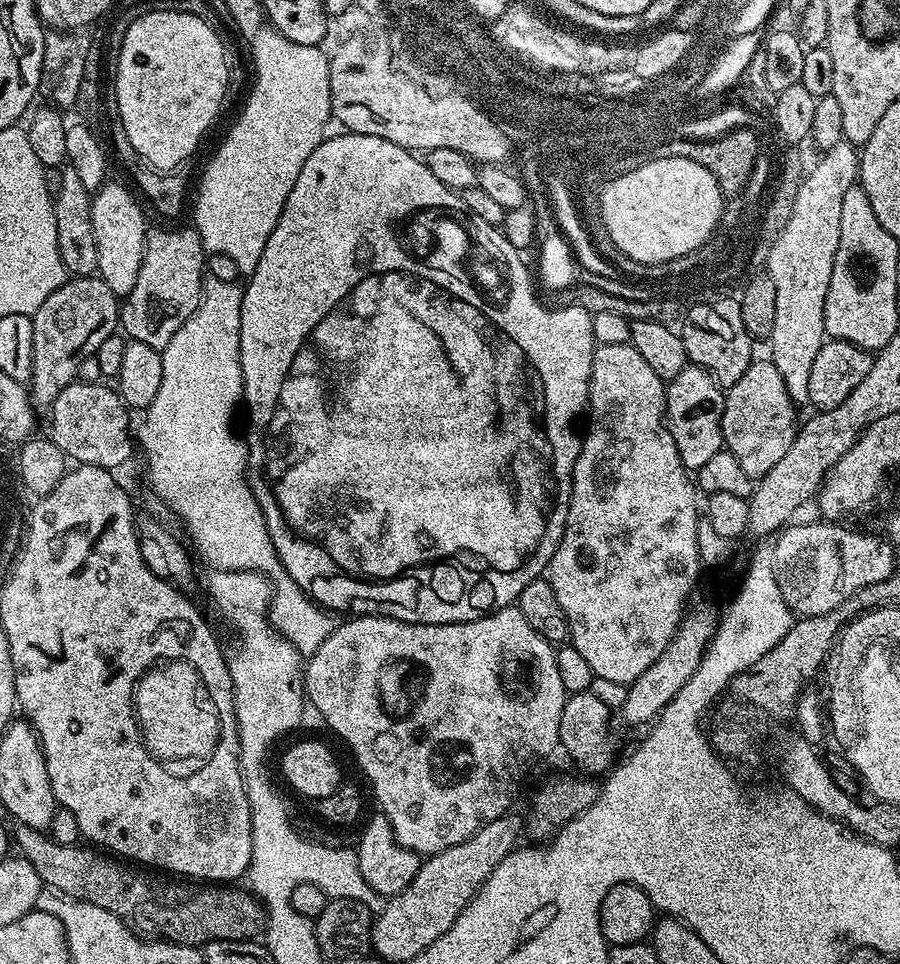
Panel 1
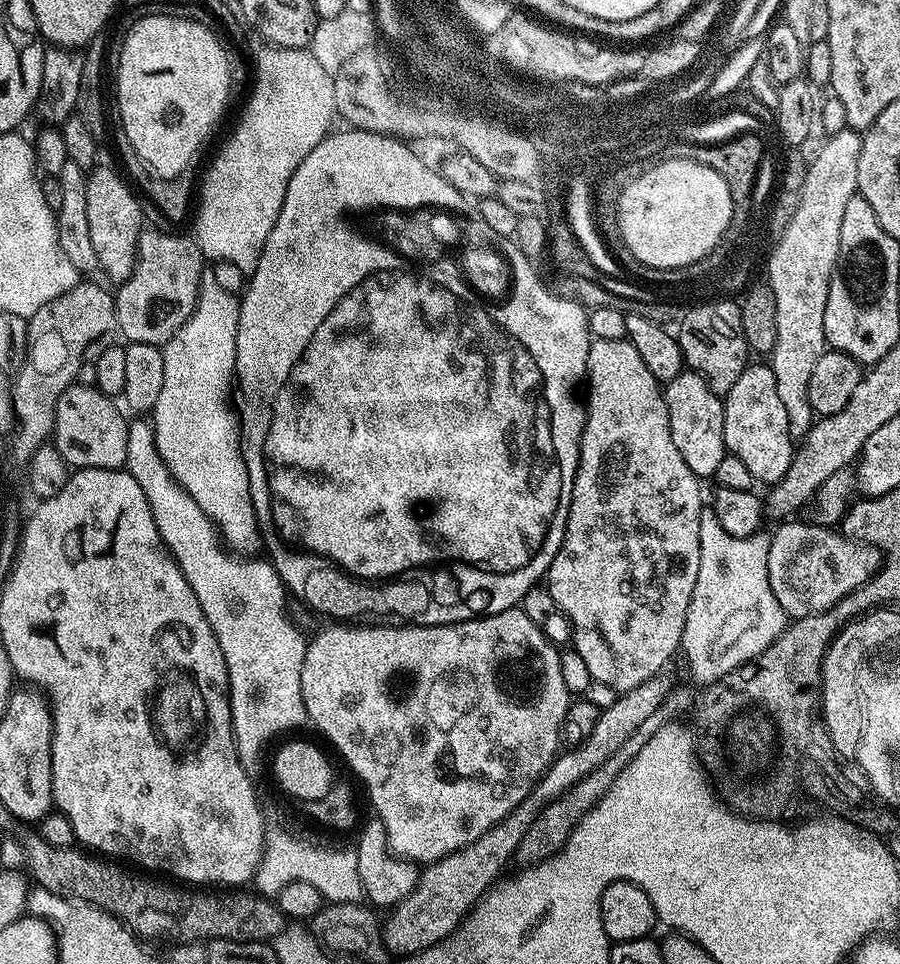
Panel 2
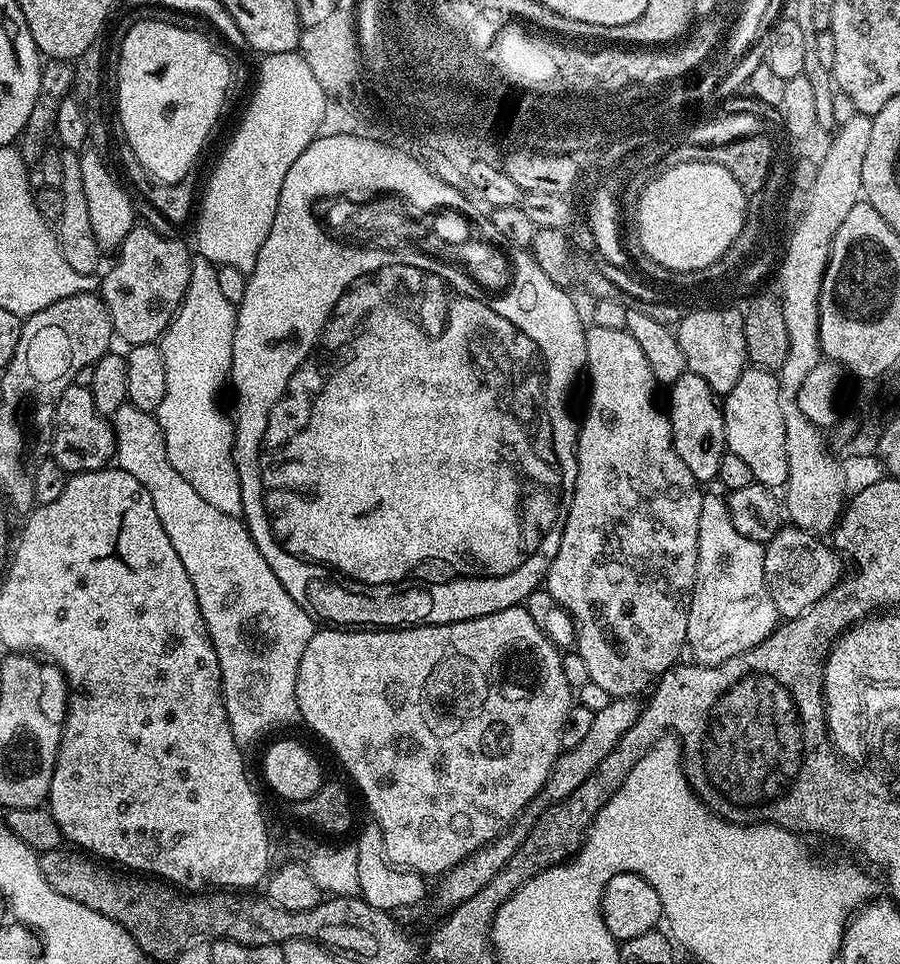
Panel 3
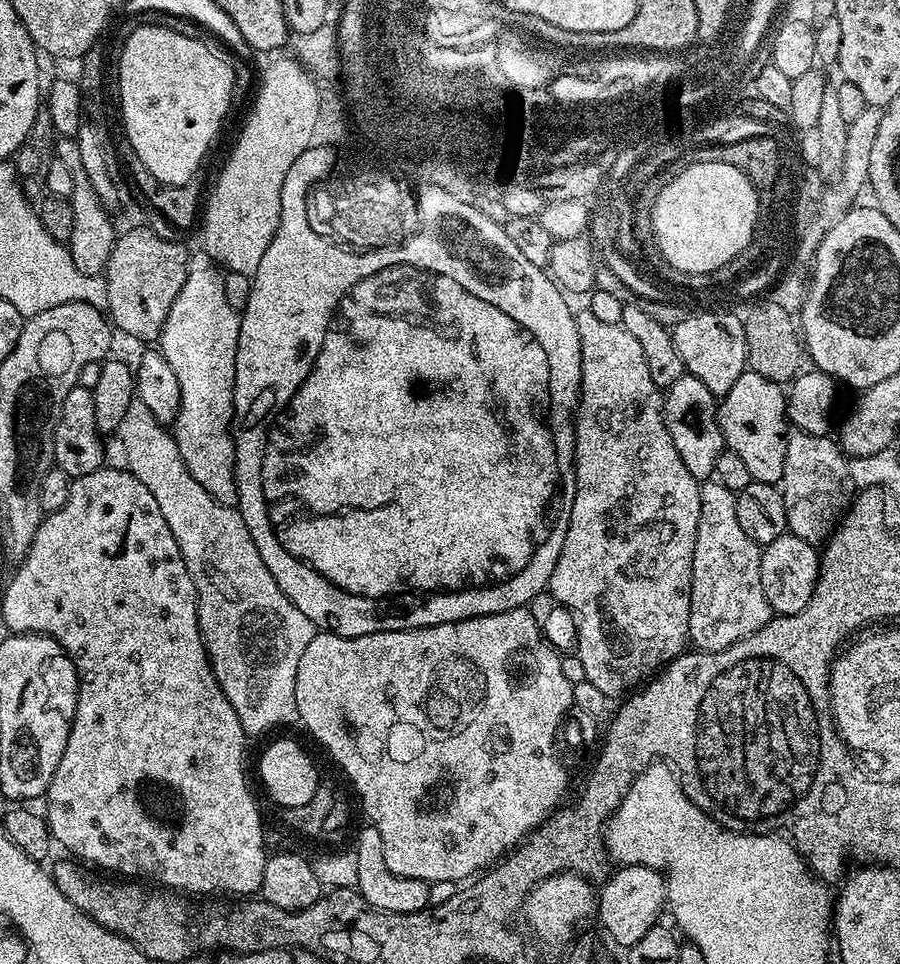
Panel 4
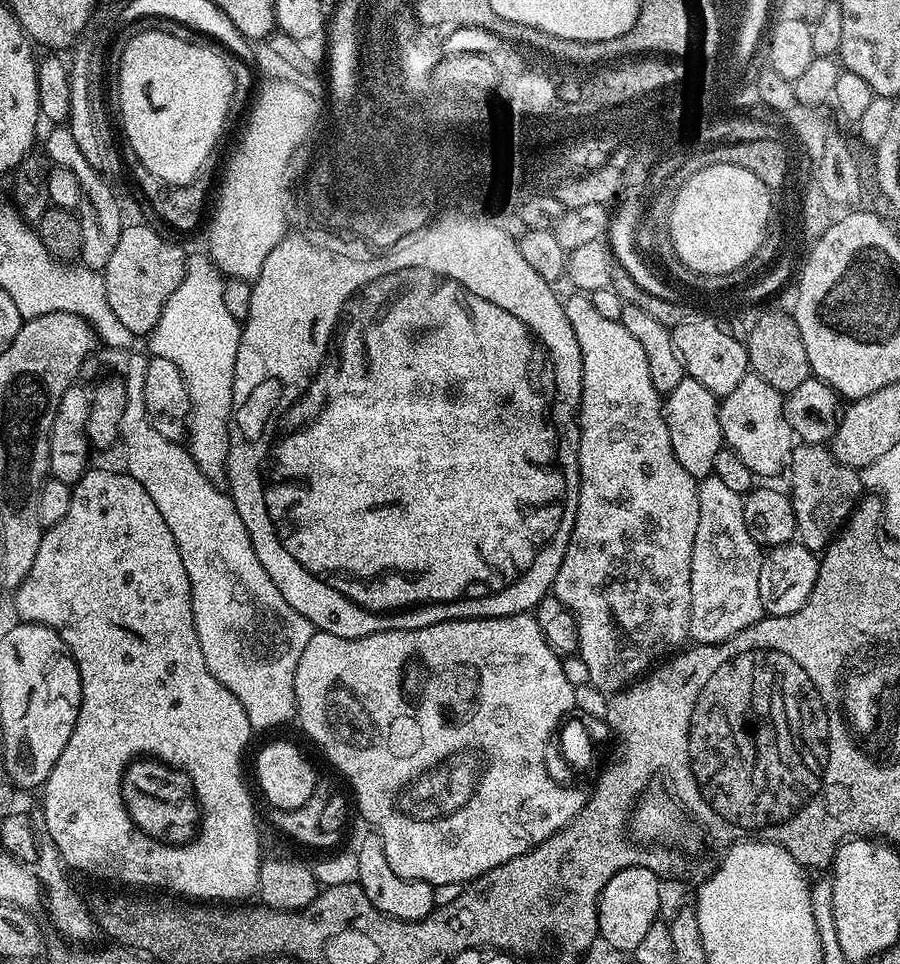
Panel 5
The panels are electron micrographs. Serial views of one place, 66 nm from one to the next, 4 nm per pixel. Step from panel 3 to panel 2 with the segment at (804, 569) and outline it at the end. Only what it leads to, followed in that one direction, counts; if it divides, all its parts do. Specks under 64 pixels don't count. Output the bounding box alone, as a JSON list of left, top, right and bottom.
[770,523,882,618]

